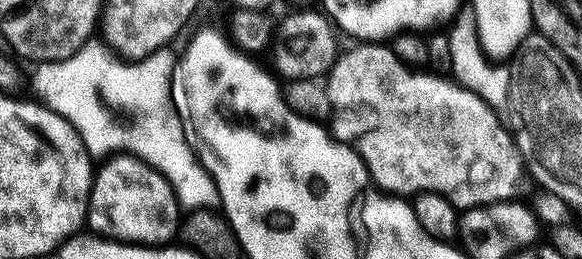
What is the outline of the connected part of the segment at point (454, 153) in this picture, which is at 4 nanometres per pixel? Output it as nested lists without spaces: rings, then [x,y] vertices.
[[[357,44],[354,50],[349,50],[338,57],[337,63],[327,75],[327,85],[333,113],[331,115],[331,133],[338,142],[355,151],[363,160],[365,167],[369,169],[369,177],[372,185],[388,192],[393,196],[416,196],[419,194],[438,194],[457,207],[458,211],[464,212],[474,210],[477,206],[494,206],[497,202],[508,202],[518,197],[517,189],[521,186],[521,174],[523,178],[523,163],[521,152],[517,149],[517,144],[512,133],[505,131],[505,126],[500,122],[498,115],[487,105],[487,103],[465,89],[458,86],[456,81],[445,76],[438,76],[436,73],[421,74],[420,69],[410,68],[393,55],[392,49],[385,44]]]

